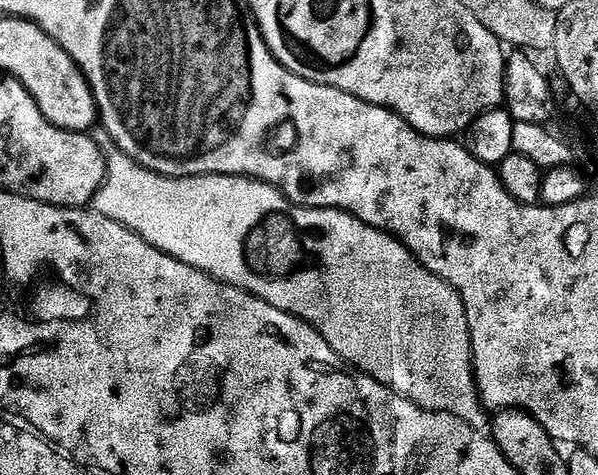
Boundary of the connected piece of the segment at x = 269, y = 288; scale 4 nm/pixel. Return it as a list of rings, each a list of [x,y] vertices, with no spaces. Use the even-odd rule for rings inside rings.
[[[107,132],[99,136],[99,140],[103,140],[103,147],[100,150],[107,148],[107,153],[103,155],[107,163],[107,178],[99,187],[98,194],[91,199],[90,207],[94,211],[125,225],[130,232],[135,232],[157,250],[201,270],[206,276],[220,280],[223,284],[231,284],[234,288],[239,288],[243,292],[253,294],[277,306],[277,310],[285,310],[296,316],[298,320],[312,324],[325,338],[325,342],[329,342],[329,346],[339,355],[340,360],[346,362],[352,369],[373,377],[386,388],[393,389],[396,394],[413,402],[418,408],[424,408],[426,412],[443,412],[445,415],[456,416],[472,426],[482,425],[485,408],[480,401],[479,390],[475,387],[475,369],[471,363],[471,335],[465,306],[459,295],[445,281],[433,275],[428,268],[424,268],[400,240],[396,240],[395,237],[379,228],[361,222],[357,217],[349,215],[348,212],[342,212],[339,208],[300,208],[298,204],[288,200],[284,193],[278,192],[270,182],[253,180],[250,175],[180,176],[178,178],[165,176],[151,171],[150,168],[142,168],[138,160],[126,156],[115,144],[115,139]]]

